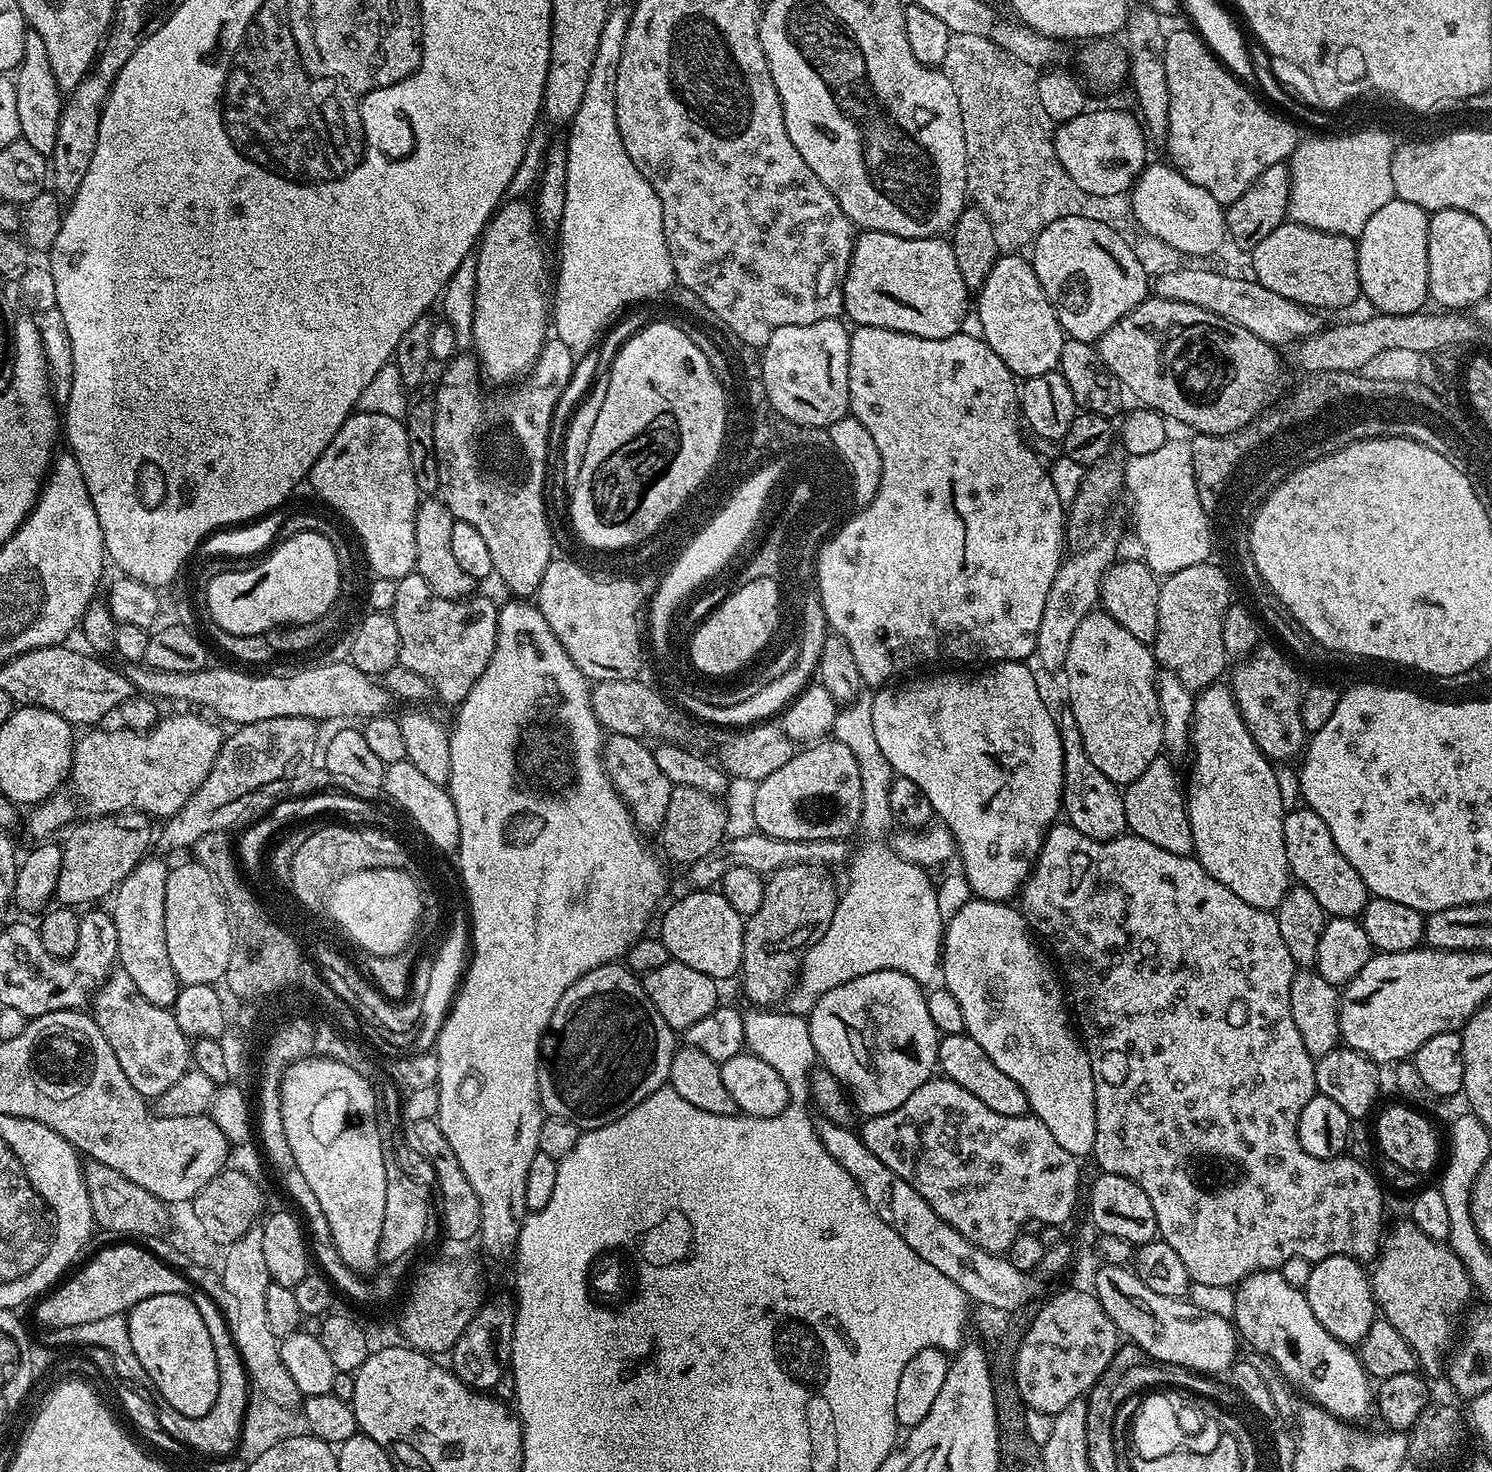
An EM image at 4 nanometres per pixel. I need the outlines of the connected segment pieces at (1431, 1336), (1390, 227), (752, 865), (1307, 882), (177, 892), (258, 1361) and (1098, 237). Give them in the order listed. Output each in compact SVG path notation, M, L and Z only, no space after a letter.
M1404 1218L1387 1229L1371 1265L1370 1279L1379 1315L1410 1342L1417 1365L1425 1373L1436 1372L1439 1368L1441 1371L1457 1339L1456 1323L1460 1315L1462 1320L1464 1307L1474 1296L1471 1278L1458 1255L1445 1241L1426 1238L1412 1219Z
M1392 199L1382 206L1366 222L1364 231L1358 237L1356 253L1358 254L1358 278L1363 299L1373 304L1377 313L1386 316L1410 314L1421 311L1424 303L1429 303L1428 294L1428 217L1423 208L1414 206L1414 202Z
M758 831L750 833L736 839L724 839L714 850L710 850L703 858L698 858L688 866L688 880L690 885L696 890L708 890L715 887L721 877L730 869L749 869L751 872L761 874L771 874L780 868L788 865L798 864L822 864L833 866L832 864L845 863L850 856L850 846L845 840L836 839L812 839L812 840L792 840L774 839L768 835L762 835Z
M1296 806L1285 815L1284 841L1291 879L1306 886L1306 890L1318 898L1318 906L1322 906L1325 914L1329 917L1356 918L1363 913L1370 899L1368 888L1358 870L1354 870L1354 866L1342 858L1338 846L1334 846L1334 838L1330 838L1330 826L1326 826L1326 822L1322 822L1312 808Z
M189 862L189 864L180 864L177 868L173 867L166 878L166 954L170 954L170 966L174 966L174 974L179 978L181 985L185 984L211 984L224 980L224 975L230 962L232 953L232 922L228 914L228 906L224 902L222 889L216 883L216 879L206 870L206 866Z
M262 1227L248 1230L237 1242L227 1245L225 1252L220 1269L226 1274L227 1290L232 1292L236 1304L236 1320L234 1314L227 1320L231 1343L242 1358L255 1391L278 1406L297 1409L303 1403L303 1396L282 1363L279 1339L270 1330L266 1317L266 1290L269 1289L271 1280L266 1267L266 1257L263 1255Z
M1059 218L1040 232L1030 248L1032 269L1038 274L1038 282L1042 282L1042 290L1054 306L1058 322L1073 340L1099 340L1114 322L1127 312L1133 312L1149 295L1150 277L1136 257L1133 245L1124 241L1116 231L1113 225L1091 221L1090 218Z

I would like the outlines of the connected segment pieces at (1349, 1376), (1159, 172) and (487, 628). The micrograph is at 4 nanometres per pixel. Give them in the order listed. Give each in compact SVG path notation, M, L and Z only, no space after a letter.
M1273 1270L1271 1272L1255 1272L1246 1277L1245 1280L1240 1281L1236 1292L1236 1320L1234 1316L1234 1327L1238 1333L1239 1339L1244 1340L1253 1348L1256 1352L1261 1352L1264 1356L1269 1356L1274 1363L1280 1367L1280 1372L1301 1392L1302 1395L1308 1396L1307 1398L1311 1403L1318 1405L1320 1408L1325 1408L1331 1416L1336 1416L1339 1420L1345 1422L1360 1422L1364 1415L1368 1412L1368 1407L1372 1408L1374 1404L1374 1388L1370 1383L1370 1377L1364 1370L1364 1365L1360 1363L1360 1357L1349 1345L1338 1342L1328 1333L1328 1331L1322 1326L1322 1322L1318 1322L1318 1318L1314 1318L1314 1310L1310 1310L1310 1302L1306 1299L1301 1289L1290 1286L1290 1282L1286 1282L1286 1278L1282 1278L1282 1274L1279 1270Z
M1147 163L1130 190L1131 215L1149 237L1162 240L1181 255L1208 256L1227 239L1225 207L1169 163Z
M416 571L396 581L396 586L397 594L390 614L398 626L400 664L406 666L406 670L414 670L414 674L422 674L422 678L426 678L429 689L442 703L459 706L466 698L466 694L470 694L470 686L474 686L474 682L482 678L482 670L486 670L494 654L500 613L497 601L494 602L490 597L479 596L479 594L473 594L466 600L438 598L438 594L434 594L434 590L430 590L430 586L422 582Z

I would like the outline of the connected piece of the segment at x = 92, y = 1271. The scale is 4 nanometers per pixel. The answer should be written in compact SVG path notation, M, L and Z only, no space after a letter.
M134 1242L116 1244L98 1251L76 1274L69 1275L52 1291L49 1291L36 1305L36 1320L48 1332L76 1332L76 1328L88 1328L88 1324L100 1324L100 1320L127 1320L127 1313L140 1301L146 1298L157 1297L158 1294L188 1295L193 1288L192 1282L176 1272L169 1263L157 1258L143 1245L136 1246Z

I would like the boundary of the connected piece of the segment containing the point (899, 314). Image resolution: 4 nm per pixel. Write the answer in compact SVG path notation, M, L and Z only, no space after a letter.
M867 230L857 235L844 279L843 315L849 316L853 325L882 326L882 330L914 334L918 338L950 338L965 327L964 315L967 312L969 315L970 289L966 282L962 282L958 258L954 258L954 250L947 239L938 236L898 238L894 234Z

